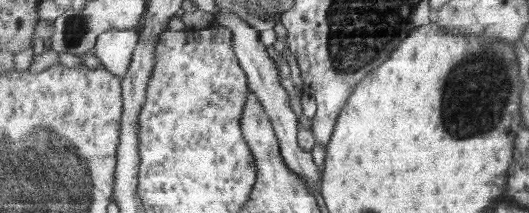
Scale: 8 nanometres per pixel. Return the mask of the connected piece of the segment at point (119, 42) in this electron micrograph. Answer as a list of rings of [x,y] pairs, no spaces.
[[[139,28],[109,30],[99,35],[93,52],[101,62],[101,66],[123,80],[129,72],[139,40]]]

